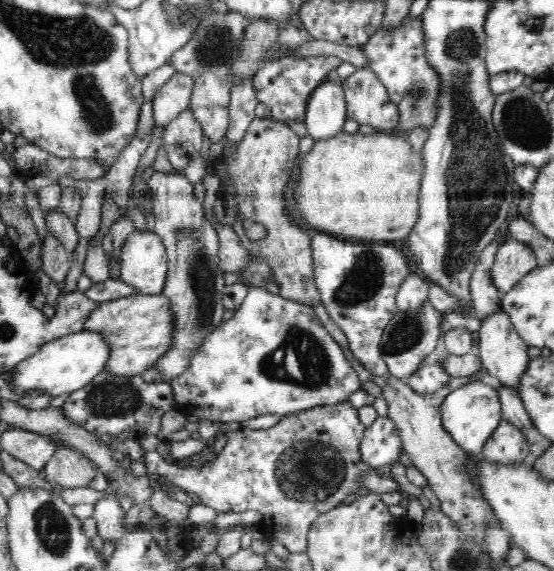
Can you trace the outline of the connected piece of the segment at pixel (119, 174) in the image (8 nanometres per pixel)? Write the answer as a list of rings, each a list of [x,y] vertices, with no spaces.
[[[147,99],[144,101],[141,107],[139,123],[137,125],[137,131],[133,134],[133,137],[124,145],[124,148],[120,151],[119,157],[115,160],[112,168],[106,173],[104,177],[95,180],[76,180],[69,176],[62,176],[58,180],[58,185],[63,189],[65,187],[73,187],[78,191],[81,197],[80,212],[74,219],[74,224],[79,234],[79,243],[77,249],[71,253],[72,266],[70,271],[65,277],[64,288],[62,292],[70,293],[77,290],[77,282],[79,277],[84,273],[84,261],[86,260],[86,253],[88,248],[88,241],[93,239],[97,231],[99,231],[99,223],[101,223],[101,204],[106,197],[110,197],[115,203],[116,208],[125,209],[122,217],[131,219],[134,226],[139,232],[153,232],[153,224],[151,221],[147,221],[147,216],[142,210],[136,210],[131,208],[127,210],[130,199],[130,189],[132,188],[135,169],[139,165],[139,159],[149,147],[151,143],[151,137],[153,137],[153,129],[155,129],[155,115],[153,114],[153,100]]]

